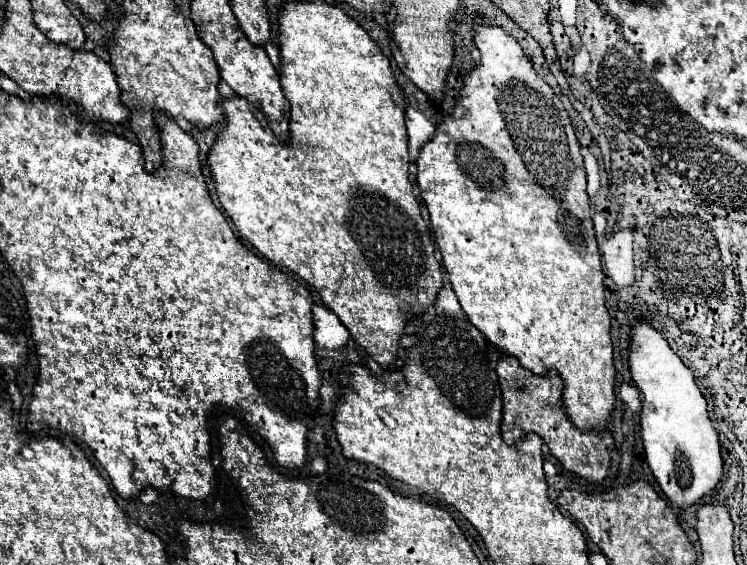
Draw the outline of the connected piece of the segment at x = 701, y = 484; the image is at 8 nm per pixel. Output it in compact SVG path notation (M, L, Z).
M637 323L631 331L629 367L645 401L641 409L641 439L647 447L647 463L667 501L687 509L717 489L725 469L719 435L707 413L707 401L691 369L683 365L665 337L647 323Z

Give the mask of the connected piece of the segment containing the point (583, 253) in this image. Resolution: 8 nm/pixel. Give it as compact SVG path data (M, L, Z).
M481 25L475 27L475 45L481 51L481 63L473 71L469 71L457 107L437 127L433 139L421 149L417 159L417 183L429 211L429 221L433 225L433 235L443 257L447 279L451 281L453 291L467 319L499 351L503 351L509 357L515 357L521 363L521 367L537 375L545 375L547 371L555 369L563 379L561 403L565 405L563 409L571 419L571 423L581 431L601 433L607 431L607 419L615 409L615 375L609 373L609 365L615 367L615 361L613 361L613 343L611 343L611 315L605 307L605 287L603 287L605 275L601 267L601 253L597 247L593 223L587 225L585 231L585 167L583 167L583 157L579 153L579 143L563 103L553 93L553 89L535 73L531 61L525 57L519 43L511 35L507 35L495 25Z

